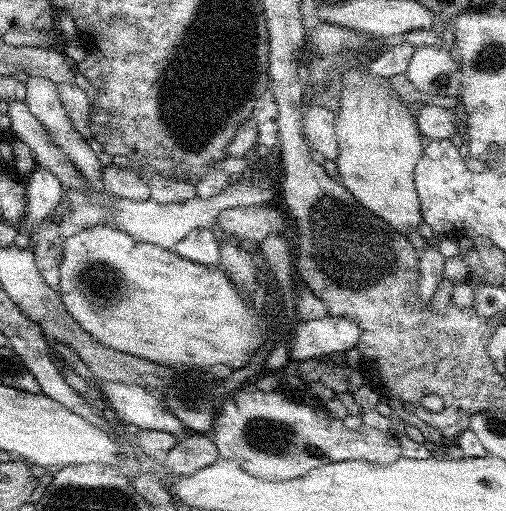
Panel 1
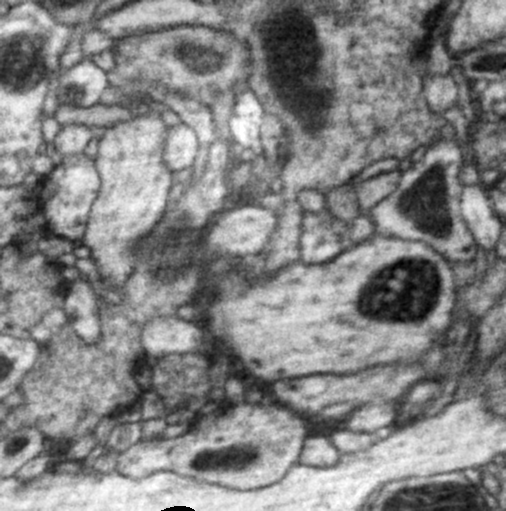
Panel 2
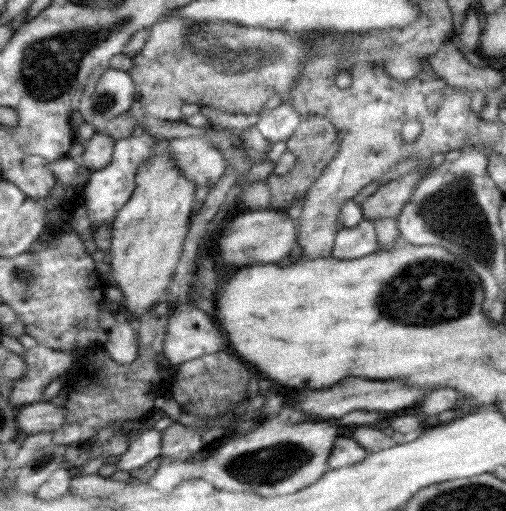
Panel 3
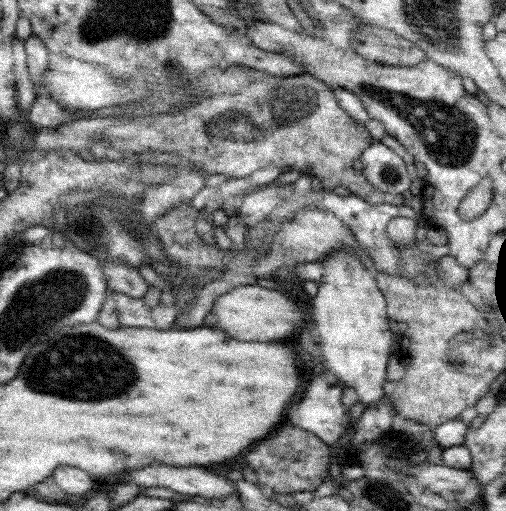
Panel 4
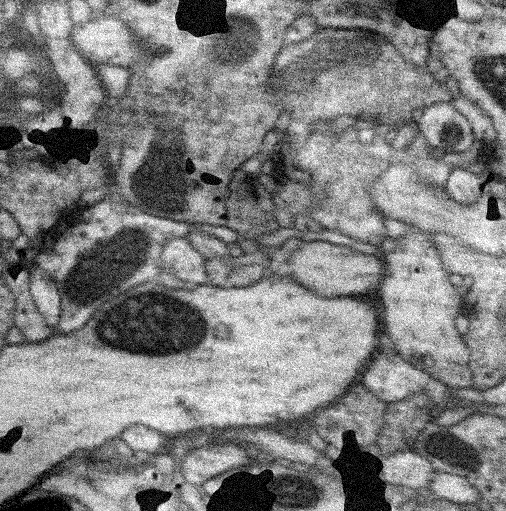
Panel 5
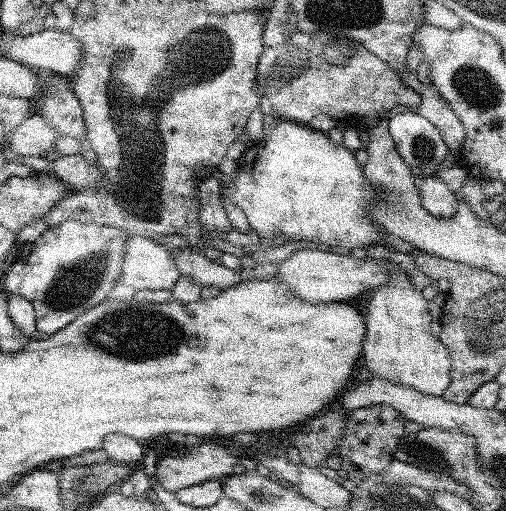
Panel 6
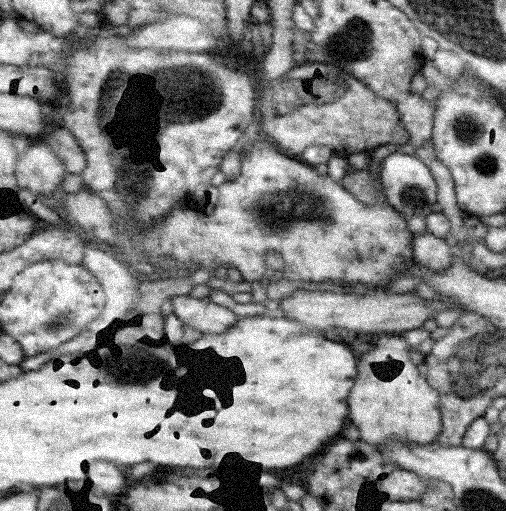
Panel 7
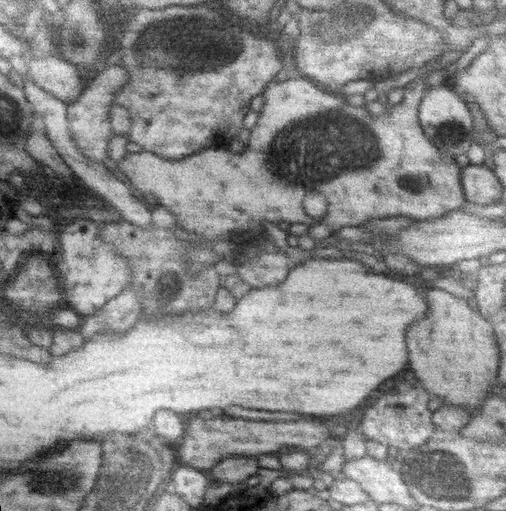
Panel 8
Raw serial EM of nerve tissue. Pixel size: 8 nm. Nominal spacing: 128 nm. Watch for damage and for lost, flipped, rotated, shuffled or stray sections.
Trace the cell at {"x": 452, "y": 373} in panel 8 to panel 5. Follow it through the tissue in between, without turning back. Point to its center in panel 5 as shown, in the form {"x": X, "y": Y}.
{"x": 421, "y": 304}

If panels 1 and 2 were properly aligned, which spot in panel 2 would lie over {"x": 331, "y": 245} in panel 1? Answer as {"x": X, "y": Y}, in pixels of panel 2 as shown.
{"x": 181, "y": 251}

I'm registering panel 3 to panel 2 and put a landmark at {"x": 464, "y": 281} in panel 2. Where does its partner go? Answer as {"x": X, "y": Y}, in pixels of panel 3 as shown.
{"x": 495, "y": 281}

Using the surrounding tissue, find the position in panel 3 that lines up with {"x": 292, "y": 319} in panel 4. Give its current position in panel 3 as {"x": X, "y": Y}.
{"x": 207, "y": 249}

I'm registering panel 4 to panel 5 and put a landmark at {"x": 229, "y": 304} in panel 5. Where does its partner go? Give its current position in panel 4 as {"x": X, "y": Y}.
{"x": 165, "y": 350}

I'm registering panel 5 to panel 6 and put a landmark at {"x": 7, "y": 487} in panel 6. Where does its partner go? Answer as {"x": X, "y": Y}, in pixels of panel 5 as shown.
{"x": 31, "y": 476}

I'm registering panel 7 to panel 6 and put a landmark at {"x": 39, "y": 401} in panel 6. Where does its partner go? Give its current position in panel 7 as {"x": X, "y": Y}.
{"x": 23, "y": 431}

